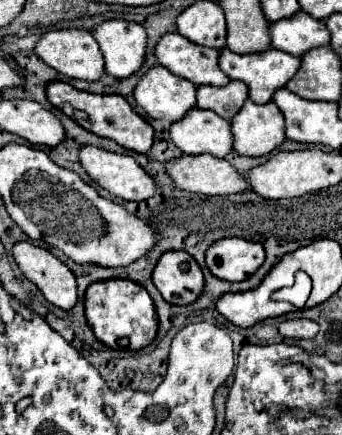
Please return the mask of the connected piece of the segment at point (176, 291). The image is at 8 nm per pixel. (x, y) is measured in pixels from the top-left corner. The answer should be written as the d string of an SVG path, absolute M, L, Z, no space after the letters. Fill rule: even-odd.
M185 251L163 253L153 271L153 283L163 299L173 305L189 305L197 301L205 287L201 267ZM183 263L187 263L189 269L183 269Z

